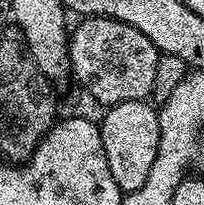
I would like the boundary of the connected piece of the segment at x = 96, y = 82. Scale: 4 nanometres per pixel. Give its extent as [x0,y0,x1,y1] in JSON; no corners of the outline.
[69,17,160,107]

